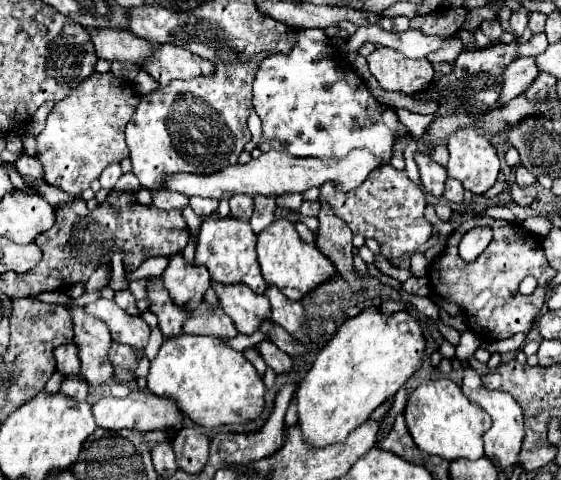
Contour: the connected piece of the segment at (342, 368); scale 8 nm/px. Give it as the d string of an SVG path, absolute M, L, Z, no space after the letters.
M366 308L354 318L346 318L346 322L336 330L332 340L316 352L316 360L306 372L302 384L296 390L296 406L298 406L298 428L302 430L304 444L312 448L324 448L328 444L344 442L346 436L368 420L370 412L374 412L382 402L392 398L398 388L420 368L424 360L424 336L414 316L408 312L396 312L390 316L382 316L378 308Z

